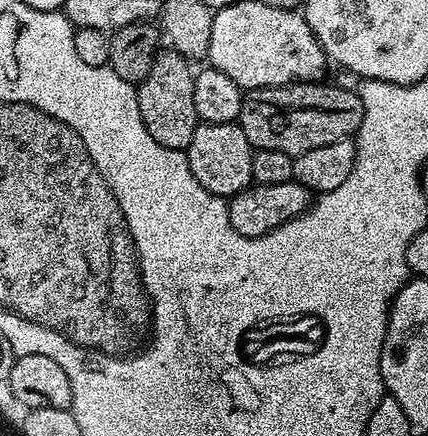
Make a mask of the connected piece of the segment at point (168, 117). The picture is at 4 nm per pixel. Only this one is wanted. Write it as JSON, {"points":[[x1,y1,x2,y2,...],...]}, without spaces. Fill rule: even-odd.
{"points":[[166,48,158,52,151,63,151,71,136,86,139,99,139,115,143,119,143,127,147,127,151,139,163,147,171,147,178,151,188,150,191,135,195,135,198,127,195,111,195,76,190,62,180,57,173,49]]}

